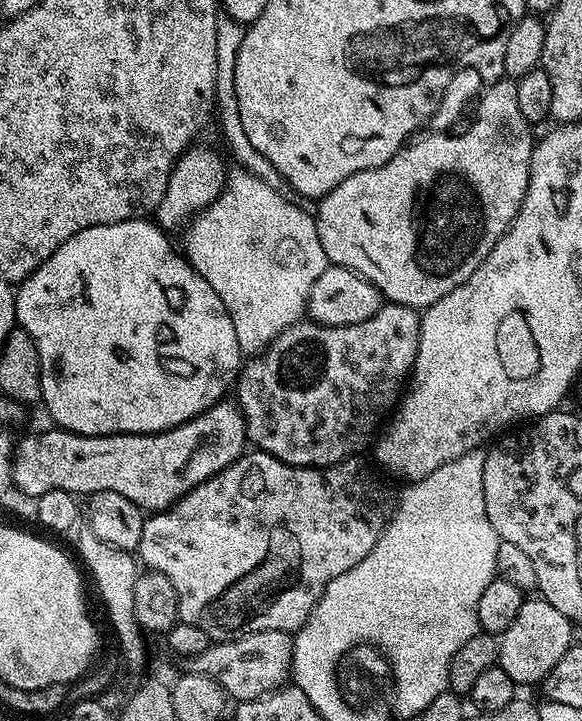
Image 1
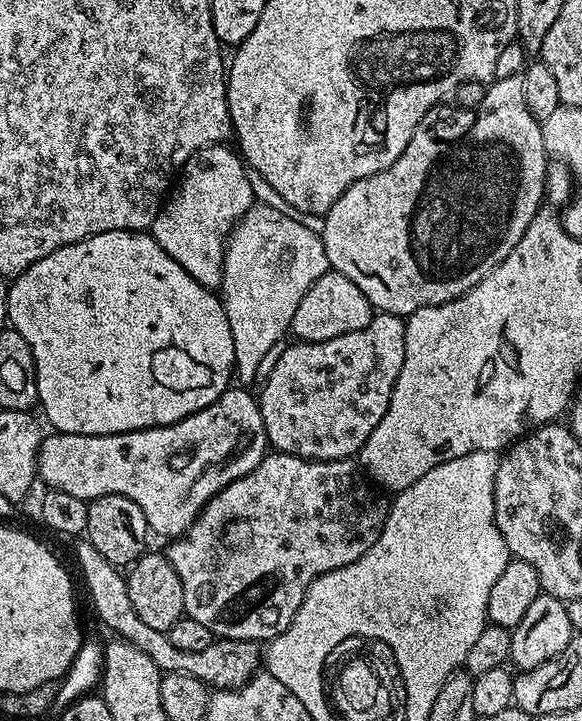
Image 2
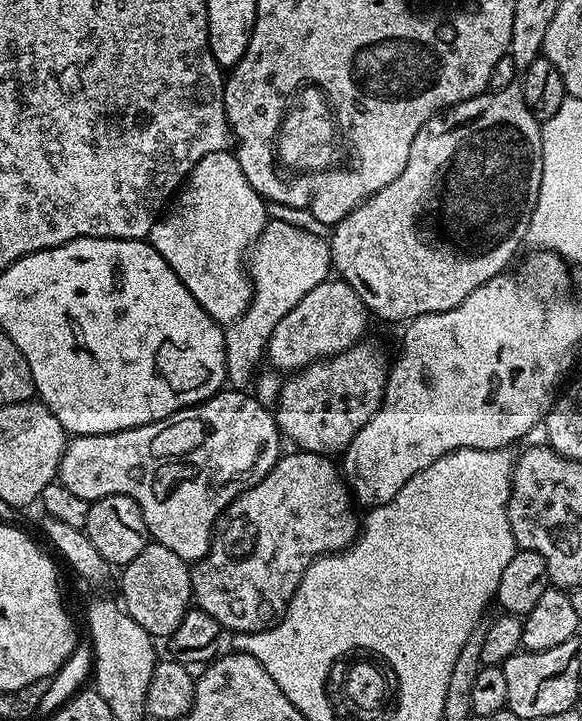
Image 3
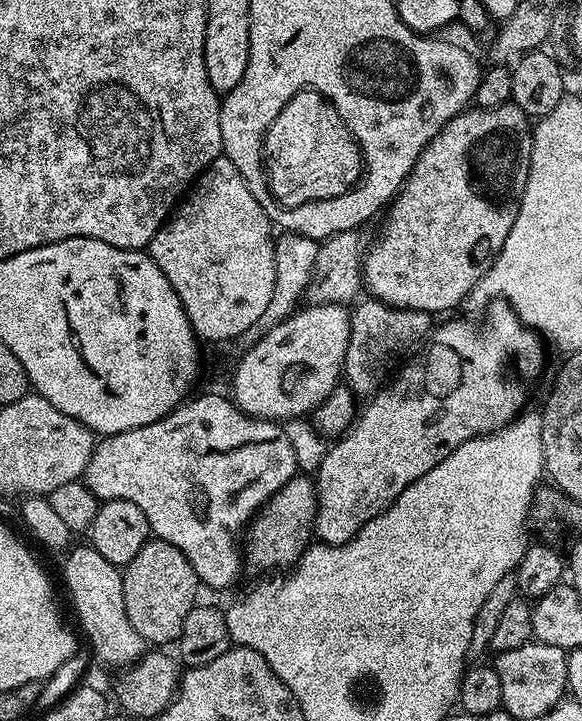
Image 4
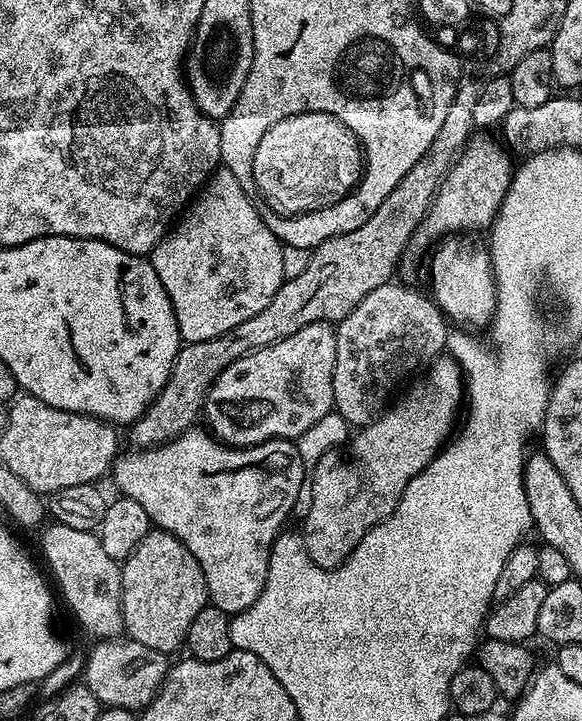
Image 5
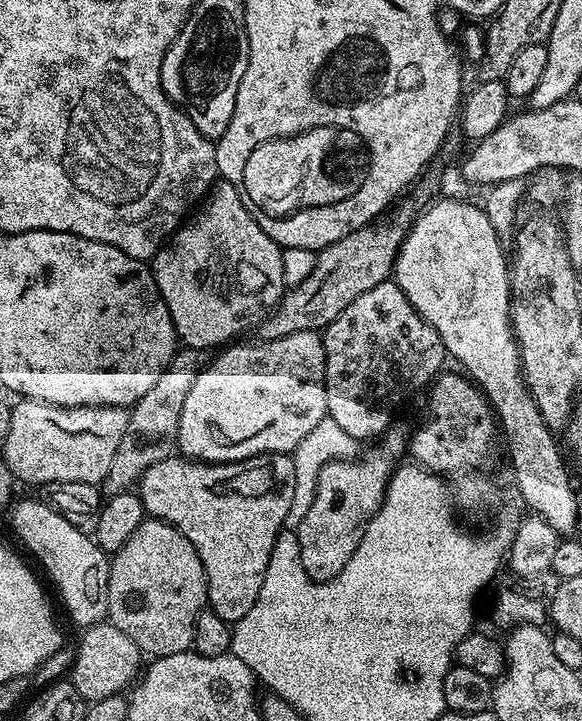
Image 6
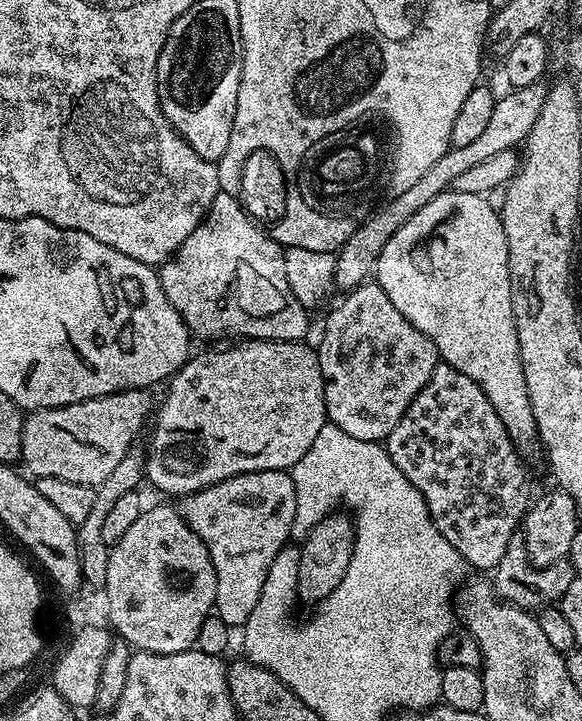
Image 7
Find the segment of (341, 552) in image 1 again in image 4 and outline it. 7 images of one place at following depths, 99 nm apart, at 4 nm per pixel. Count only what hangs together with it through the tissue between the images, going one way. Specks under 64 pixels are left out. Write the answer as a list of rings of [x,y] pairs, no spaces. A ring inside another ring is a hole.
[[[307,475],[293,476],[282,490],[260,507],[247,525],[248,537],[242,540],[242,564],[252,572],[268,574],[271,568],[291,569],[300,560],[300,555],[314,540],[316,527],[316,486]]]

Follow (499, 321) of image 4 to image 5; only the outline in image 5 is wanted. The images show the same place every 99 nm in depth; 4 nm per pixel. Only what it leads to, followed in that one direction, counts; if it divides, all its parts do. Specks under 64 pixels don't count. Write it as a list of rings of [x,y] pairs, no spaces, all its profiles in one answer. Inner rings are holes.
[[[441,354],[432,361],[431,364],[427,365],[426,371],[419,378],[413,379],[411,383],[407,385],[408,393],[401,398],[400,401],[397,399],[395,403],[384,409],[371,424],[363,425],[359,429],[360,432],[351,437],[347,441],[344,453],[339,456],[339,451],[333,450],[327,452],[322,459],[317,462],[310,472],[310,492],[312,488],[312,497],[308,500],[308,513],[304,516],[304,529],[302,529],[302,535],[304,537],[304,545],[306,546],[306,554],[310,554],[310,558],[320,568],[336,568],[351,552],[356,549],[358,542],[362,542],[362,538],[366,538],[368,531],[373,528],[378,522],[382,522],[387,518],[394,510],[394,506],[398,506],[398,502],[402,498],[402,494],[406,490],[406,486],[409,484],[414,477],[419,474],[422,470],[426,470],[426,466],[430,466],[430,462],[439,456],[442,449],[449,443],[450,425],[454,422],[454,412],[460,406],[460,399],[463,401],[466,396],[466,381],[462,375],[459,363],[451,355]]]

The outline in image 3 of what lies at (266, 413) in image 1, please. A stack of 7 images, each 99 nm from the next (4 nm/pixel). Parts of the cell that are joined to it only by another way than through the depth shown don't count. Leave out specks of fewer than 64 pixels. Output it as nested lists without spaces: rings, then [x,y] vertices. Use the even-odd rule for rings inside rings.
[[[361,342],[352,348],[342,350],[333,356],[327,356],[325,360],[316,360],[307,364],[298,372],[291,373],[288,380],[280,388],[280,397],[276,400],[274,415],[276,425],[280,427],[281,433],[293,440],[295,447],[301,452],[313,452],[319,456],[329,458],[337,454],[343,454],[350,442],[354,442],[354,434],[374,418],[378,406],[384,397],[384,387],[388,381],[388,369],[390,367],[389,357],[384,357],[384,352],[376,344]]]

